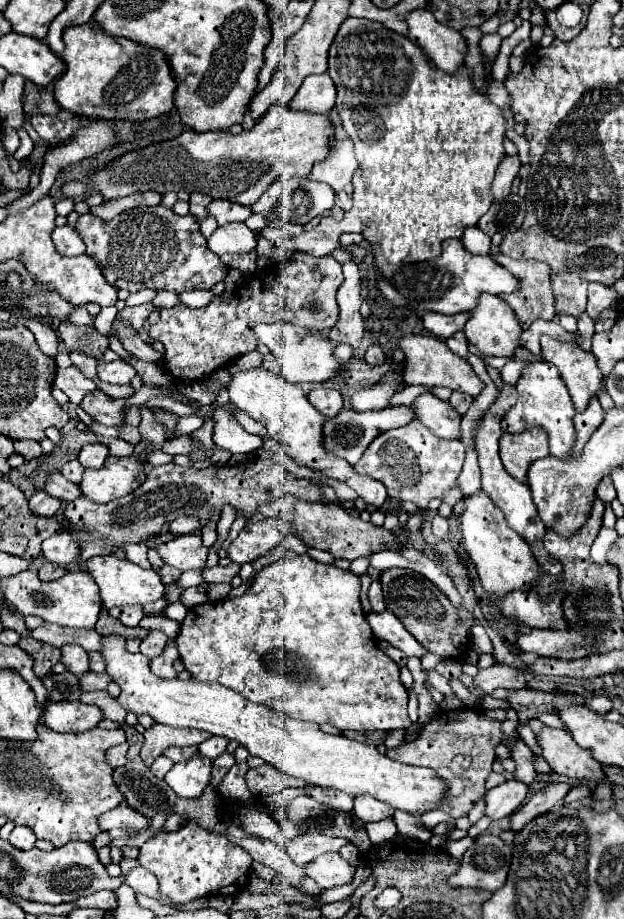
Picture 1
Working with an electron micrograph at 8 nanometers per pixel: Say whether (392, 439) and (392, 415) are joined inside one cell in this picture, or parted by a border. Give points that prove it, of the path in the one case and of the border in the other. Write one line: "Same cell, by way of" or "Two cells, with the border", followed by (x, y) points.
Two cells, with the border (353, 465), (359, 462), (362, 455), (368, 450), (369, 444), (379, 434), (387, 430), (401, 428), (401, 426), (409, 424), (414, 419)

